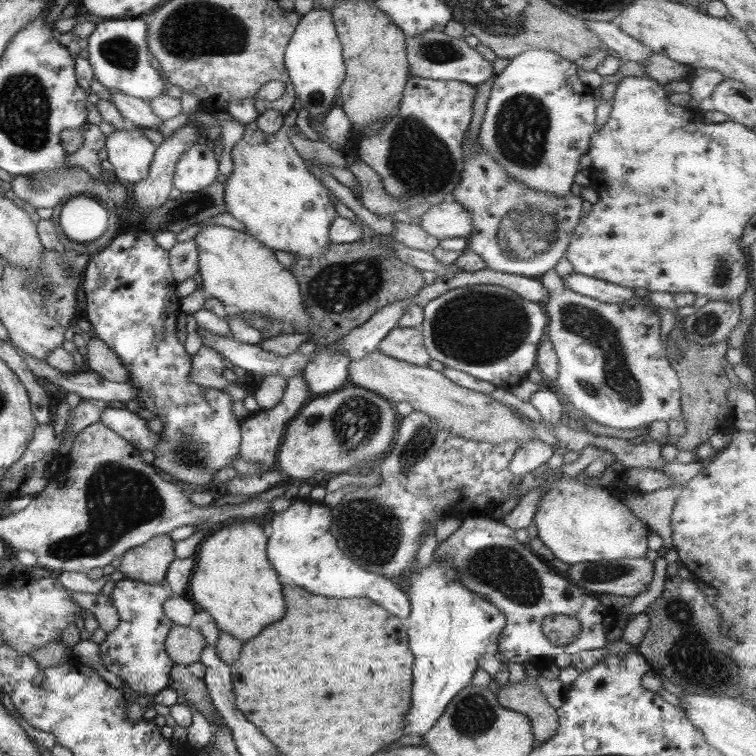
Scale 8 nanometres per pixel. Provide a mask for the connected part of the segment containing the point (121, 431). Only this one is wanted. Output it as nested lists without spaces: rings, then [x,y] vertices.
[[[122,405],[107,406],[100,414],[100,421],[133,444],[138,450],[154,450],[160,442],[160,433],[148,429],[147,415],[135,413]]]

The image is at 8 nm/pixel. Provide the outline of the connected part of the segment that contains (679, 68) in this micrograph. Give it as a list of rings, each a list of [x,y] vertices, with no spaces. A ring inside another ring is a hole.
[[[653,52],[652,56],[646,60],[646,64],[642,65],[645,66],[646,75],[662,86],[673,80],[690,83],[694,80],[697,72],[685,64],[680,64],[676,60],[668,58],[664,54],[658,54],[658,52]]]

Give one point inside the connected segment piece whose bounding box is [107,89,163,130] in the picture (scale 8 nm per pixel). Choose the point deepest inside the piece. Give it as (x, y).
(137, 112)

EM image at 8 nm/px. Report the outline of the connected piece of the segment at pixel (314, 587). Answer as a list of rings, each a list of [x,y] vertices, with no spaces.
[[[311,497],[295,498],[291,506],[282,512],[276,512],[272,518],[272,536],[267,539],[267,555],[270,564],[274,571],[279,574],[282,581],[293,583],[295,586],[302,586],[308,592],[314,594],[322,594],[327,598],[361,598],[372,600],[393,616],[406,621],[411,614],[411,603],[409,596],[403,588],[395,585],[388,578],[380,575],[367,572],[350,560],[340,548],[334,534],[330,532],[330,525],[332,525],[332,516],[330,516],[331,509],[324,503],[318,503]]]

